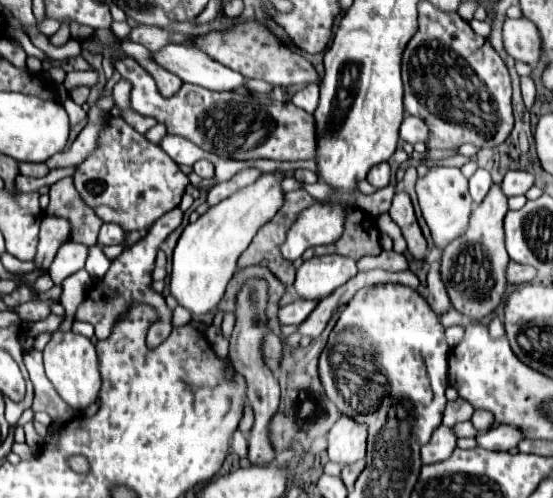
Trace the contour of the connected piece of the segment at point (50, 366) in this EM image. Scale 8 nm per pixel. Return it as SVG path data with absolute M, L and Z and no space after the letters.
M55 332L43 350L43 358L45 358L47 378L53 382L59 396L71 408L85 410L89 404L93 404L97 400L99 388L101 388L101 376L97 370L97 352L89 338L73 334L73 332L67 332L67 334Z

